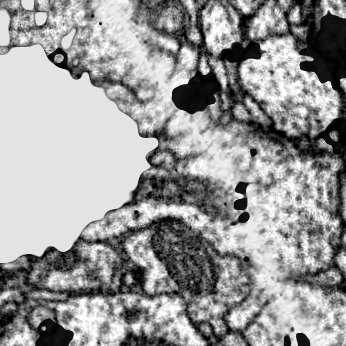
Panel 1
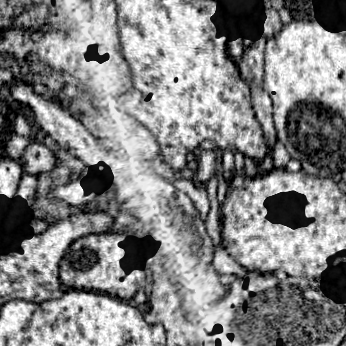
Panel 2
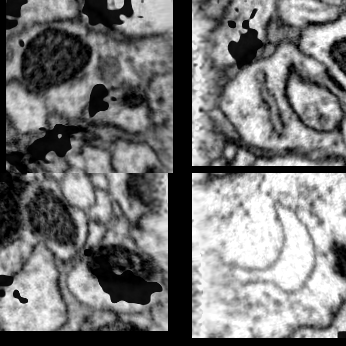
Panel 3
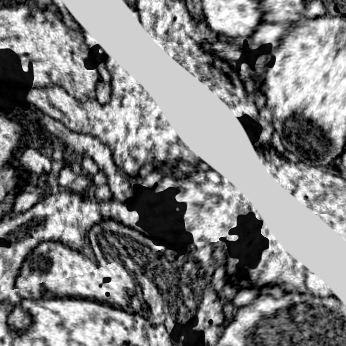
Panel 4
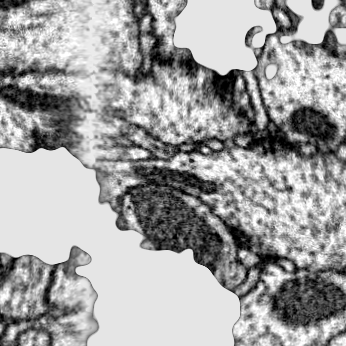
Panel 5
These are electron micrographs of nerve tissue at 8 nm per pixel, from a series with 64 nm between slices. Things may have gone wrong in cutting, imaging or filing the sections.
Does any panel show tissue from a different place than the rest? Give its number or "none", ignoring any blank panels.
3

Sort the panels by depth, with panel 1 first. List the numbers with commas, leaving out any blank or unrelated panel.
1, 5, 4, 2

